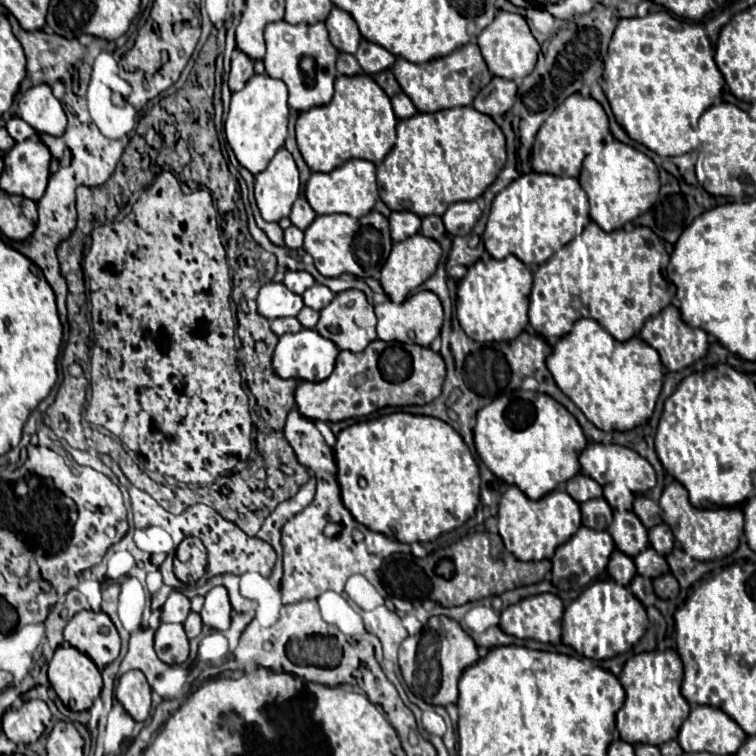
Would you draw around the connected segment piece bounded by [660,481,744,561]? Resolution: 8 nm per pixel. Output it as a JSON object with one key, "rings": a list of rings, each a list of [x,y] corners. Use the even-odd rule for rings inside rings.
{"rings":[[[672,481],[662,497],[660,497],[660,507],[664,511],[664,523],[672,529],[676,541],[680,541],[682,549],[696,561],[714,561],[714,559],[724,559],[732,555],[738,547],[740,535],[742,535],[742,525],[744,525],[744,515],[736,507],[720,507],[720,509],[694,509],[688,501],[686,489],[678,483]]]}

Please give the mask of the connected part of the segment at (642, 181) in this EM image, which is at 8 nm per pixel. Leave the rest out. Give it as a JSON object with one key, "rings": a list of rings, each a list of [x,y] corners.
{"rings":[[[620,141],[606,143],[600,151],[590,153],[584,159],[578,181],[588,195],[590,219],[598,223],[606,233],[622,229],[626,223],[646,213],[656,204],[660,190],[659,171],[654,161],[638,149]]]}

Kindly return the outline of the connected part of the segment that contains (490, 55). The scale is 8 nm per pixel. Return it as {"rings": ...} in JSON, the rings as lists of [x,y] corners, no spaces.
{"rings":[[[498,11],[496,19],[478,35],[478,47],[482,51],[482,57],[490,69],[492,75],[504,77],[504,79],[524,79],[528,73],[532,73],[536,65],[536,57],[540,53],[538,41],[532,37],[528,23],[522,15]]]}

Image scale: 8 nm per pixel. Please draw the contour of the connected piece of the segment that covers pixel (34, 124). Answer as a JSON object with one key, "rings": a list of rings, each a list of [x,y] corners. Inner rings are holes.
{"rings":[[[48,85],[32,87],[22,95],[18,117],[22,117],[36,133],[60,137],[66,129],[66,113],[62,103],[52,95]]]}

